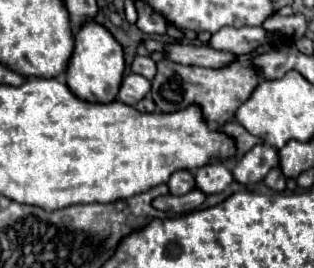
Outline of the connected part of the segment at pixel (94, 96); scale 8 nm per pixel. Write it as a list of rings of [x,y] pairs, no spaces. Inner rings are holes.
[[[84,21],[74,35],[74,51],[66,67],[66,85],[74,95],[92,103],[110,103],[116,99],[124,75],[124,53],[112,33],[96,21]]]

